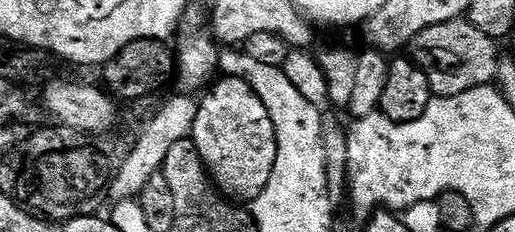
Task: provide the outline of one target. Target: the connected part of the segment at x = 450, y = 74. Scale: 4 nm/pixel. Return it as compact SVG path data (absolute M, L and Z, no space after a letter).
M464 17L423 28L408 44L408 57L427 76L430 88L439 98L459 96L471 88L490 85L499 74L498 43L488 38L479 28L472 26Z

